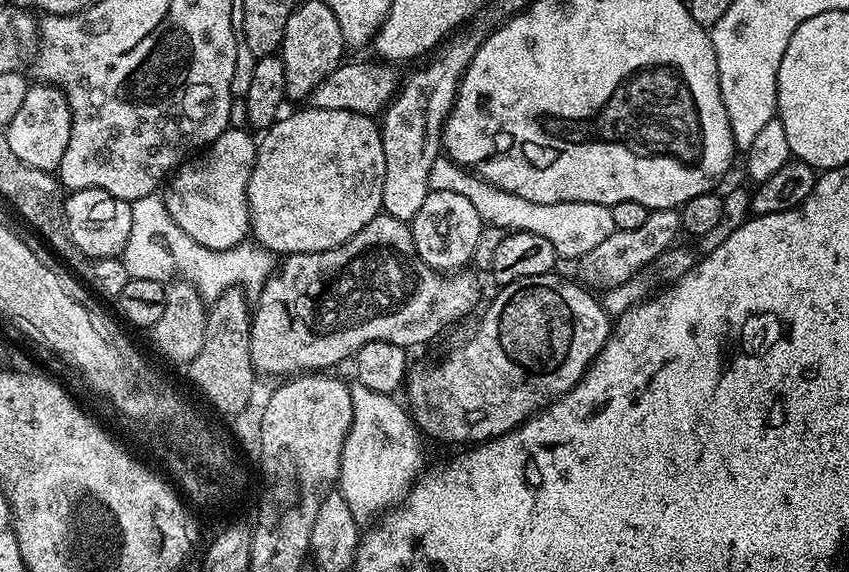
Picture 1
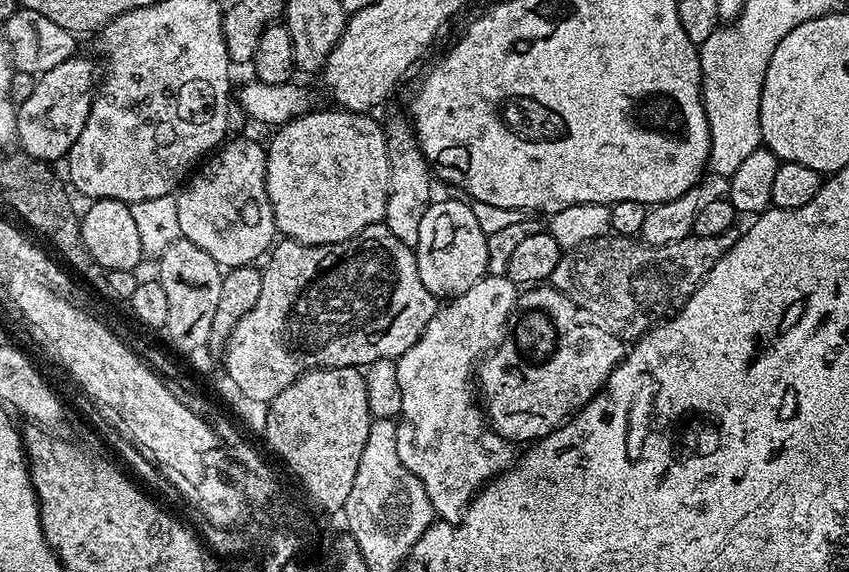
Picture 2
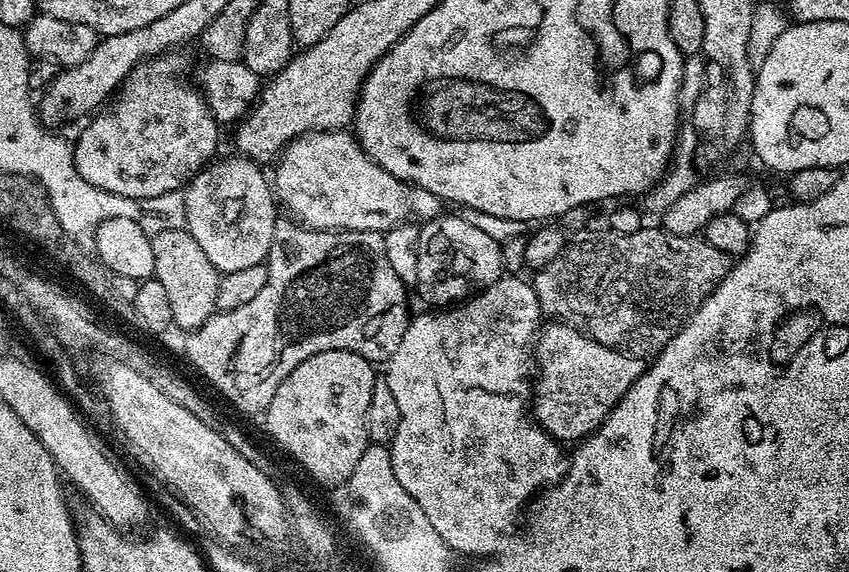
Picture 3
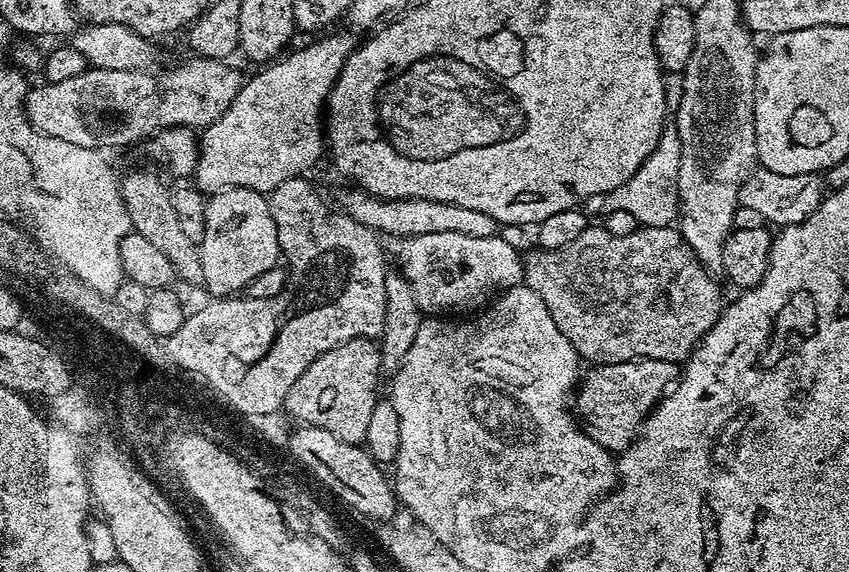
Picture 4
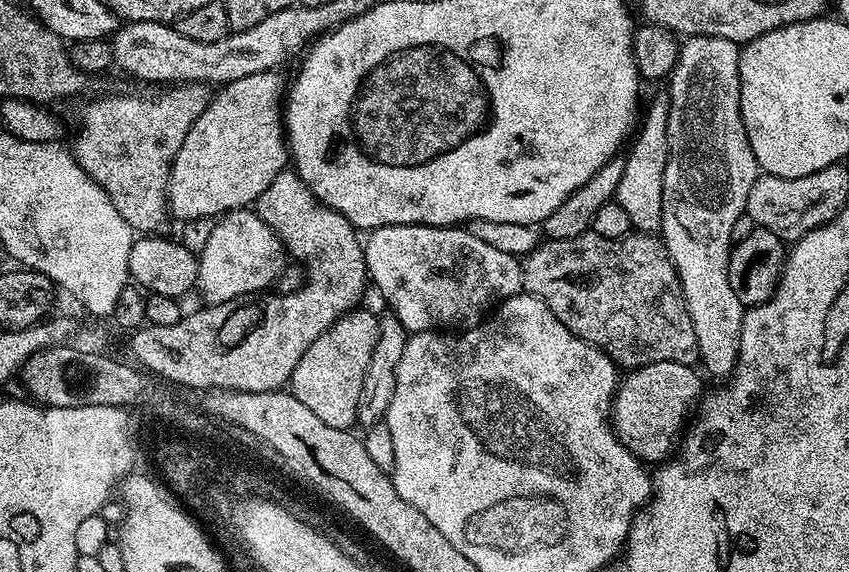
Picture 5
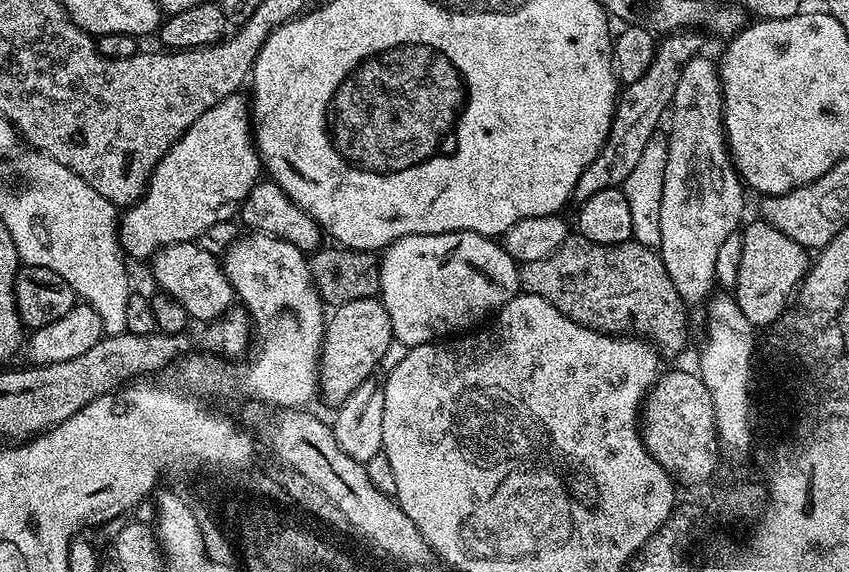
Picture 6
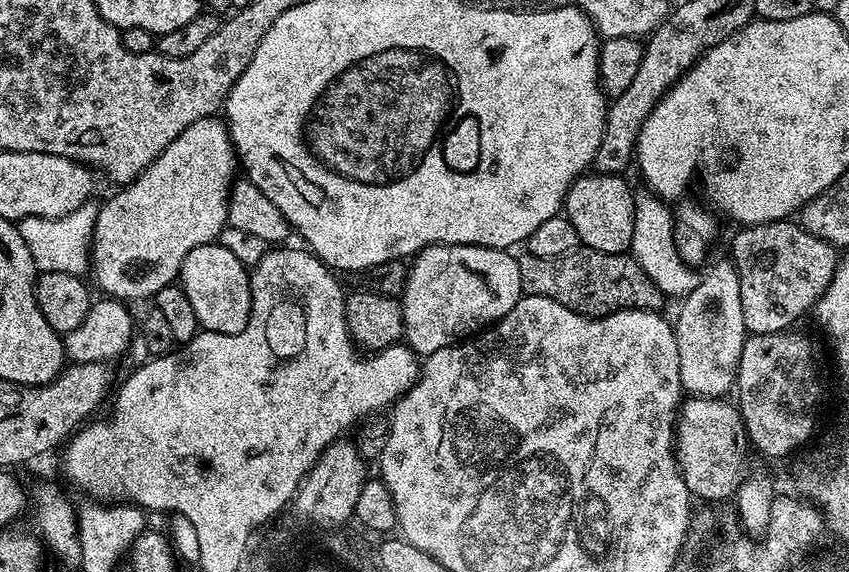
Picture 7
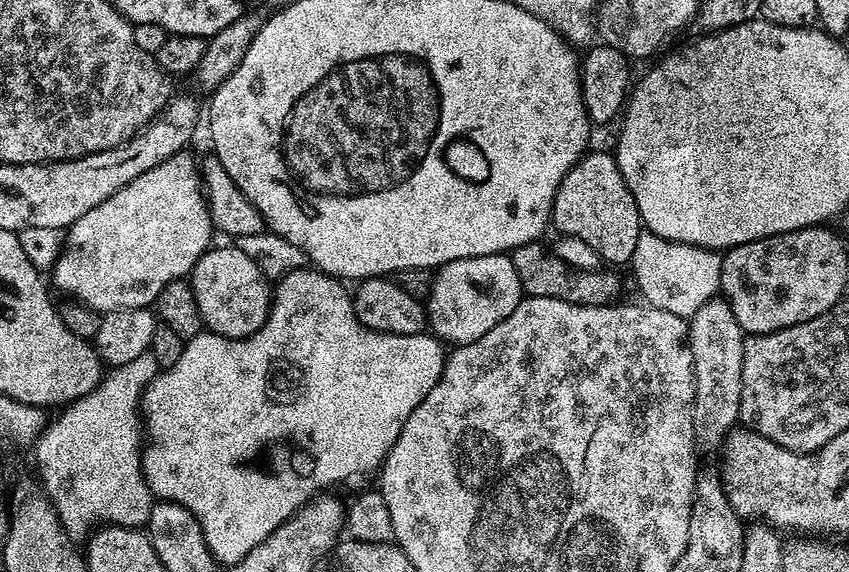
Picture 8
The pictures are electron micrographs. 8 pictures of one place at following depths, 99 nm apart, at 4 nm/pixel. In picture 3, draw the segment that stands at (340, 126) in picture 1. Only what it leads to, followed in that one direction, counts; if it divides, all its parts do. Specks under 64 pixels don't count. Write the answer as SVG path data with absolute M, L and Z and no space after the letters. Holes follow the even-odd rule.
M337 130L335 132L307 132L305 136L298 136L295 140L291 140L288 147L280 153L275 161L276 180L274 176L274 192L278 197L279 203L288 207L287 215L291 219L301 223L305 228L316 228L320 232L379 232L381 234L389 232L392 228L399 228L401 224L412 222L427 222L436 219L442 212L442 201L434 194L430 194L426 190L415 187L411 184L405 184L404 181L394 178L394 174L390 174L386 170L382 170L382 166L378 166L378 162L374 162L362 150L360 141L355 135L348 130Z

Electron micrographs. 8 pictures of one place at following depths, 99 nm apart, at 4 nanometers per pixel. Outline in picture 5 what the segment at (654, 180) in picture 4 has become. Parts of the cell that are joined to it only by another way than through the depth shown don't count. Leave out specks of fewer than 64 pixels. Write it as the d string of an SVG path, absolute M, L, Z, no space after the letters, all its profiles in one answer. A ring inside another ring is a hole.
M660 90L648 106L648 113L643 113L642 123L631 141L624 156L622 182L618 182L618 190L614 203L626 210L633 229L640 234L656 234L662 222L662 182L666 174L668 161L668 94ZM644 124L644 125L643 125ZM640 132L640 133L639 133ZM636 140L636 141L635 141ZM629 151L629 152L628 152Z

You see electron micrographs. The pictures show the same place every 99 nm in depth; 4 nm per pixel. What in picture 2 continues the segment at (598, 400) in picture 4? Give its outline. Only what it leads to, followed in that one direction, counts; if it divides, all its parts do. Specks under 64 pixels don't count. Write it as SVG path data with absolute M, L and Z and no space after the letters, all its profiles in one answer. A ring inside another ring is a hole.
M532 286L527 289L528 292L522 296L522 311L519 313L520 321L513 323L510 328L510 335L502 341L497 348L492 349L487 356L483 357L478 364L478 396L482 401L484 415L488 417L488 422L492 429L501 436L503 440L517 442L516 440L528 440L524 442L535 442L540 440L546 434L550 434L555 428L560 427L571 417L575 416L580 409L585 408L595 396L601 392L604 383L608 381L608 376L614 371L617 364L624 359L626 355L625 341L617 336L612 336L600 324L591 319L582 318L580 307L577 306L566 294L562 294L556 288L551 286Z

